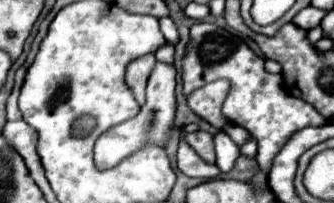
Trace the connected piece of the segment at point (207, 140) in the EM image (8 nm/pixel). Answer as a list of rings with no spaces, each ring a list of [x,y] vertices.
[[[197,130],[197,132],[191,132],[191,134],[185,134],[185,142],[205,160],[205,162],[215,162],[215,152],[213,152],[213,136],[203,132],[203,130]]]

